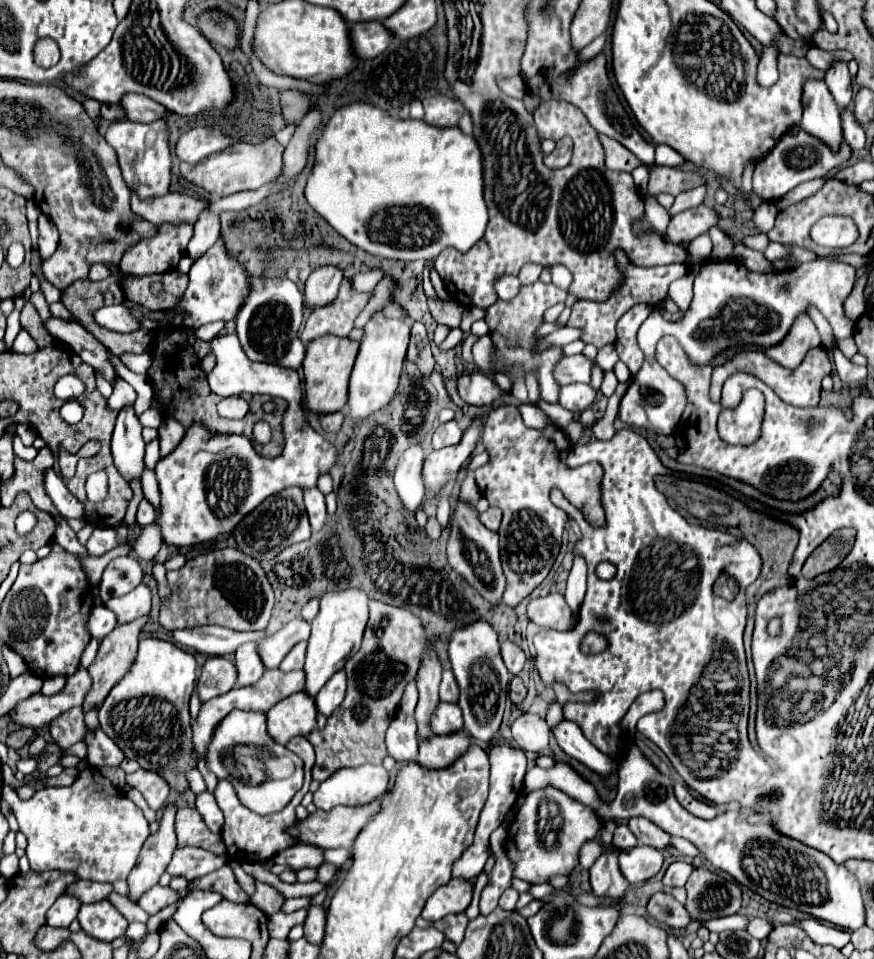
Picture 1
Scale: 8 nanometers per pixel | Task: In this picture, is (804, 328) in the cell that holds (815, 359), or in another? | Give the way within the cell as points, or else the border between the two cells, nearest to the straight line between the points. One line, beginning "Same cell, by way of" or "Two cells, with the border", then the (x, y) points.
Two cells, with the border (766, 350), (766, 356), (770, 360), (777, 362), (784, 368), (795, 370), (800, 367), (800, 364), (802, 364), (810, 350), (821, 347)

